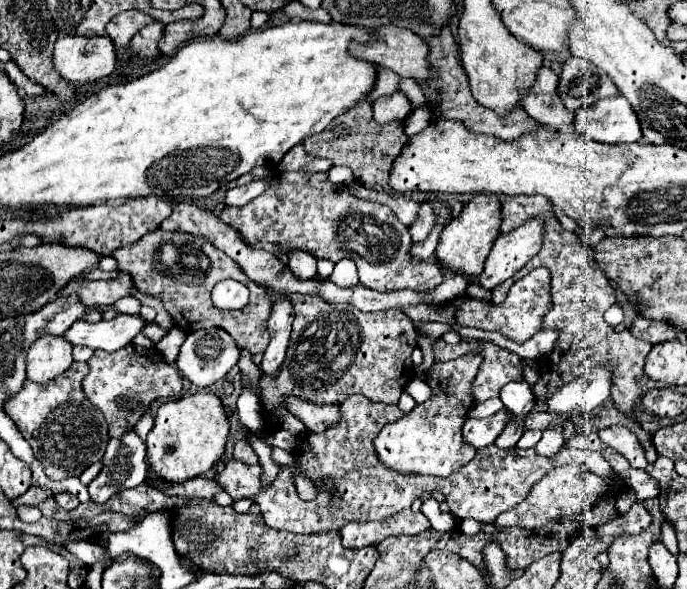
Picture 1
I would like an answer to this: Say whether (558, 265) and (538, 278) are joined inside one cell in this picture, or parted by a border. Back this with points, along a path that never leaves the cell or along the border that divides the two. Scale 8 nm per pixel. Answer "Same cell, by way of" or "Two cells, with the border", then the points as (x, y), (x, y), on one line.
Two cells, with the border (515, 279), (519, 280), (533, 269), (542, 266), (551, 272), (550, 292), (552, 305), (549, 312), (545, 313), (543, 317), (542, 330)

